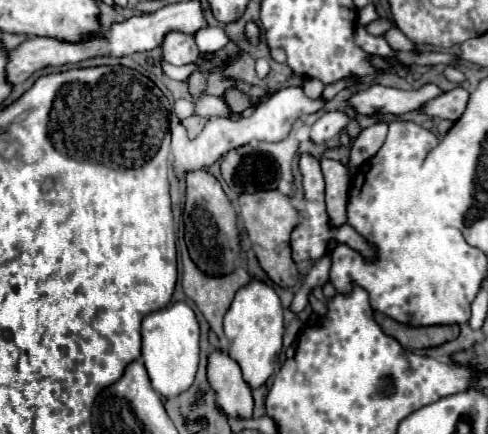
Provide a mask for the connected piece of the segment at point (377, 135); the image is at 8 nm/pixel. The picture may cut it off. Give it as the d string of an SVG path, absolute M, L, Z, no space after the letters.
M377 121L375 125L361 129L359 137L355 139L353 147L351 147L351 167L359 167L365 161L369 161L383 145L387 135L387 123L385 121Z

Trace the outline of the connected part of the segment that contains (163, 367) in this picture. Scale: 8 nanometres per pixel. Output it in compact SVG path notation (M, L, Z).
M183 301L149 313L143 319L141 359L145 363L153 389L163 397L177 397L179 393L183 393L183 389L189 389L191 381L195 379L199 365L199 335L201 331L195 311Z

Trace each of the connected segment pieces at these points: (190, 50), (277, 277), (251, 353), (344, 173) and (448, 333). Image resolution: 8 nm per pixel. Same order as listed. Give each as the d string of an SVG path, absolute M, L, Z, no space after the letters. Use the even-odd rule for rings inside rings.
M169 33L167 43L163 43L163 59L173 65L195 63L199 59L195 37L185 33Z
M259 191L259 193L243 193L239 197L243 201L241 217L245 217L245 231L247 237L253 243L253 251L257 255L257 261L261 269L269 275L269 279L279 287L293 287L299 281L299 271L291 259L291 247L289 247L289 235L293 227L299 223L297 209L287 201L287 197L279 191ZM277 245L279 245L279 273L277 273Z
M251 281L243 289L239 289L223 319L223 325L229 339L229 357L239 363L243 379L251 389L263 387L275 371L283 341L283 307L273 287L261 281Z
M321 158L321 169L325 183L327 183L327 213L333 225L345 223L345 205L347 205L347 191L349 191L349 169L347 165L328 158Z
M375 313L377 325L393 339L397 339L405 349L427 349L427 347L439 347L447 341L453 341L459 335L457 325L435 325L435 327L409 327L401 325L381 313Z

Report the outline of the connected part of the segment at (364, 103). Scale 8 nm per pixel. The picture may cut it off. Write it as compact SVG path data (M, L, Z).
M427 83L419 89L401 91L391 89L383 85L371 85L367 89L361 89L357 95L349 99L349 103L357 109L359 115L373 115L373 113L391 113L391 115L403 115L409 111L419 111L427 101L439 97L443 93L441 87Z

